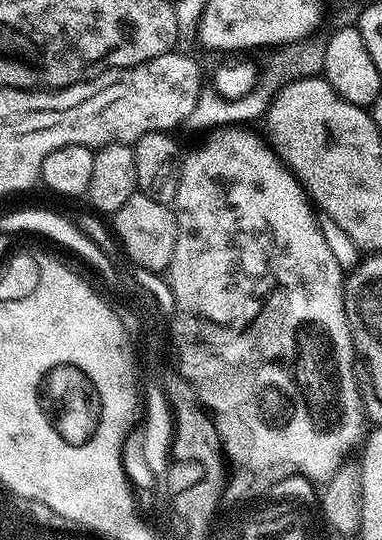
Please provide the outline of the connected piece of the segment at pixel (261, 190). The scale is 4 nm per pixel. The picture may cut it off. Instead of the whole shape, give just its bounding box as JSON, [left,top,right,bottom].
[169,124,365,483]

